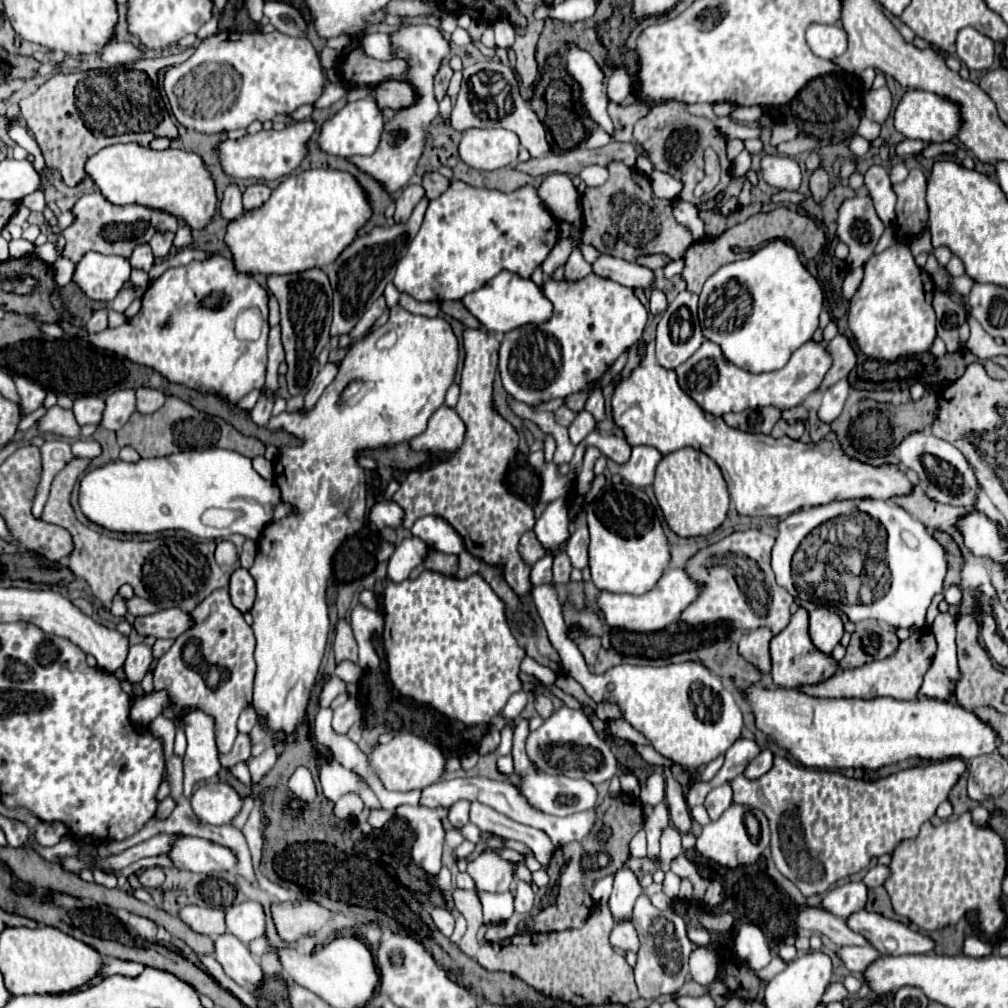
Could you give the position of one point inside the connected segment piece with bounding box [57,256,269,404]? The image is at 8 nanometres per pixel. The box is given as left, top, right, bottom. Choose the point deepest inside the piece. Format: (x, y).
(185, 330)

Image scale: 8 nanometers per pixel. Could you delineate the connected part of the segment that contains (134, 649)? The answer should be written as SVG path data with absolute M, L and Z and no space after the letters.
M145 644L131 646L129 654L127 654L127 660L125 660L125 666L123 666L123 672L125 672L127 680L131 684L139 684L143 680L143 676L147 674L151 662L153 662L151 646L145 646Z

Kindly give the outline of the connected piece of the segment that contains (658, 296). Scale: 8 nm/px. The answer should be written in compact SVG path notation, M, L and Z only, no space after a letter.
M653 290L649 302L651 302L651 314L661 314L667 308L667 300L661 290Z

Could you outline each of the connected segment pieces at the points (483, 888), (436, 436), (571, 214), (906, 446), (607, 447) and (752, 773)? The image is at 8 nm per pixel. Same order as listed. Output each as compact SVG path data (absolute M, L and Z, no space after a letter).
M485 850L473 862L467 864L467 874L475 880L479 892L507 892L513 878L513 862L499 858L497 854Z
M441 406L433 412L425 432L409 440L411 450L417 452L453 452L463 444L465 424L453 408Z
M551 174L541 182L537 192L551 206L551 212L555 212L555 220L572 222L582 216L580 195L569 176Z
M929 430L911 432L899 444L899 458L905 468L913 470L919 476L921 486L925 488L929 498L943 504L953 504L953 506L975 504L975 494L981 492L981 486L977 484L977 478L969 468L969 462L953 444L947 444L945 440L935 438Z
M591 432L583 442L597 446L607 458L611 458L619 464L627 462L631 456L631 446L627 444L625 438L619 438L619 436L601 436L599 432Z
M765 748L759 752L759 756L755 760L751 760L751 764L745 768L743 774L745 774L745 778L755 780L755 778L763 776L765 772L769 772L771 766L773 766L773 752L769 748Z

